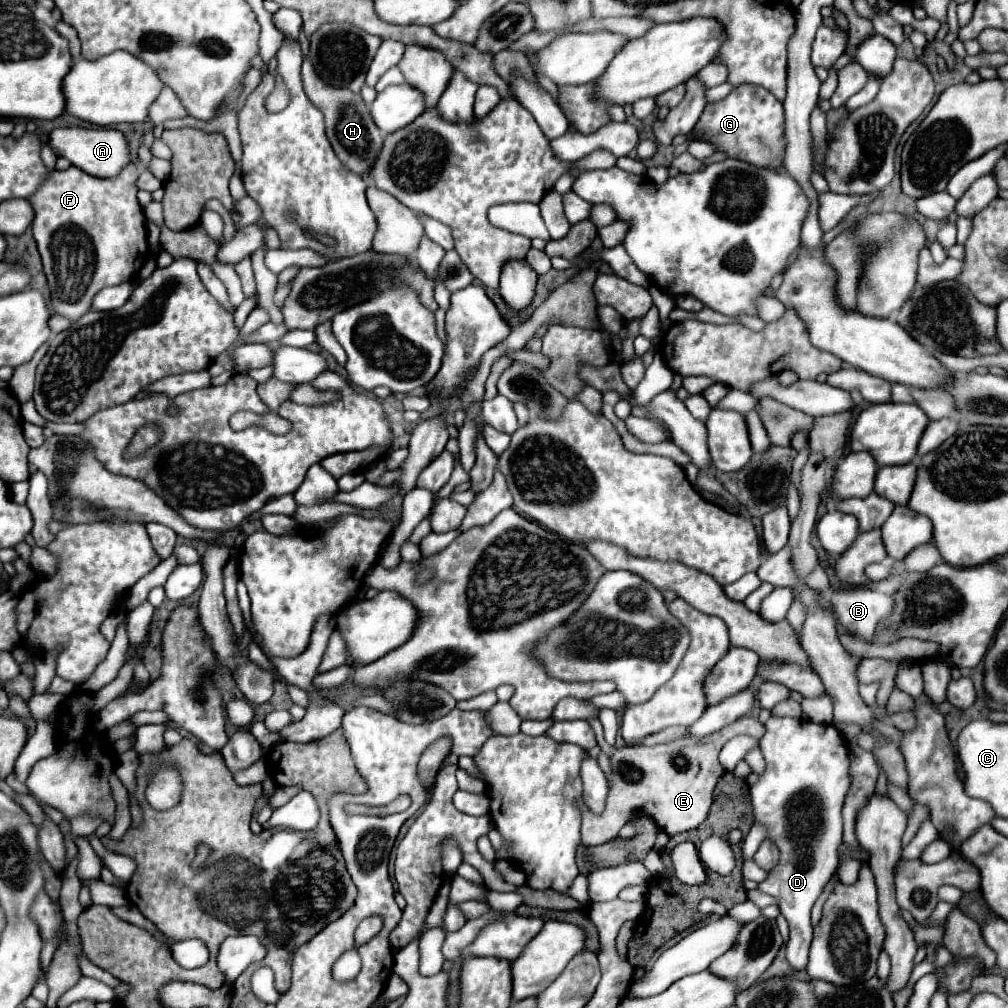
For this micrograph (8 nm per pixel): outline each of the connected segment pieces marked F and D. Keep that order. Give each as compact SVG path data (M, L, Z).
M129 162L127 168L123 168L123 172L119 172L115 178L97 178L71 166L65 172L49 172L43 184L39 184L37 192L27 198L35 212L31 228L43 260L43 272L47 276L51 290L51 308L55 314L69 320L79 320L79 316L89 312L91 300L99 290L131 282L139 274L139 268L147 260L149 244L145 214L137 200L137 178L139 170L135 162Z
M769 718L765 724L767 732L759 740L763 758L767 762L767 768L759 774L757 782L751 786L751 806L755 822L765 826L767 838L779 848L781 860L779 864L769 872L765 888L759 888L773 898L777 898L779 912L789 922L789 940L787 940L787 960L795 970L801 970L807 966L809 946L813 938L813 926L811 926L811 908L821 896L827 882L835 876L839 868L839 846L841 846L841 834L843 834L843 818L841 810L845 804L845 798L851 790L851 760L849 760L849 746L847 740L841 738L835 726L827 724L813 724L809 720L795 720L795 718Z

